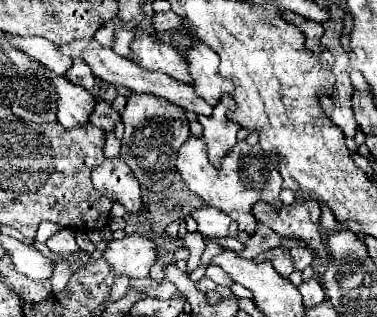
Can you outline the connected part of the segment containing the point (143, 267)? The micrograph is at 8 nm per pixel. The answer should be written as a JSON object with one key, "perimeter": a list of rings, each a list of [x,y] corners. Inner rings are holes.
{"perimeter":[[[130,233],[120,241],[110,241],[104,253],[104,259],[118,275],[148,277],[150,267],[158,259],[158,245],[140,233]]]}

